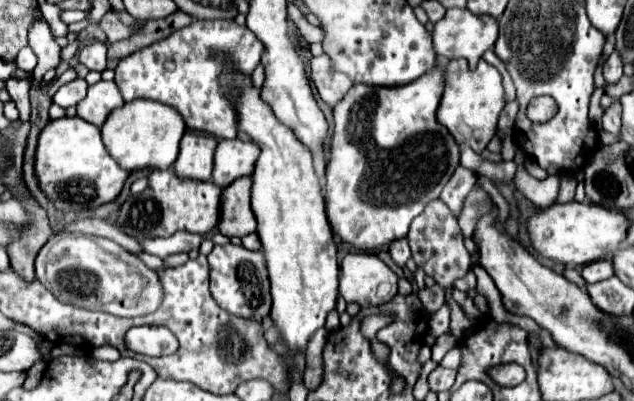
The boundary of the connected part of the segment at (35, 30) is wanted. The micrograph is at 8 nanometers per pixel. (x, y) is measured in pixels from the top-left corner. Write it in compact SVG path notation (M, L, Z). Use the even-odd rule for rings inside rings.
M39 16L33 26L29 28L29 46L33 48L33 52L37 54L39 58L39 64L35 66L33 70L34 82L37 84L43 78L43 74L49 70L49 68L55 68L59 64L59 52L61 48L53 42L53 36L51 36L51 30L45 22L43 16Z

